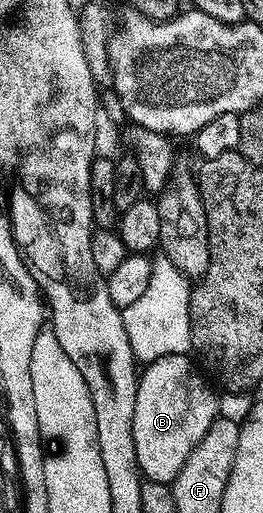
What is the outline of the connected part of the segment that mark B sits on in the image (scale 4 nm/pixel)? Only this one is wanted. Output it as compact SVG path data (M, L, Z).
M189 354L159 356L159 360L148 363L140 371L137 379L133 421L135 456L141 474L150 482L171 484L179 476L179 468L187 464L187 456L191 456L195 444L207 436L207 428L219 416L219 394L217 398L206 375L195 362L193 367L192 361Z

